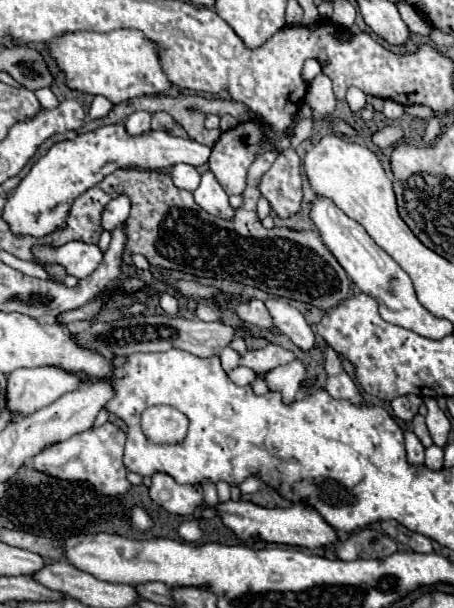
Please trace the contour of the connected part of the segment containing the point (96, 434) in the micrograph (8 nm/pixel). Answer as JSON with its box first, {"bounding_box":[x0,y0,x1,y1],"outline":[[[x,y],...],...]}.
{"bounding_box":[31,423,131,495],"outline":[[[105,423],[99,429],[83,431],[79,435],[73,435],[69,441],[45,449],[31,461],[37,471],[49,473],[53,477],[67,481],[89,481],[105,495],[123,495],[131,489],[131,483],[125,477],[123,447],[125,447],[125,433],[113,423]]]}

